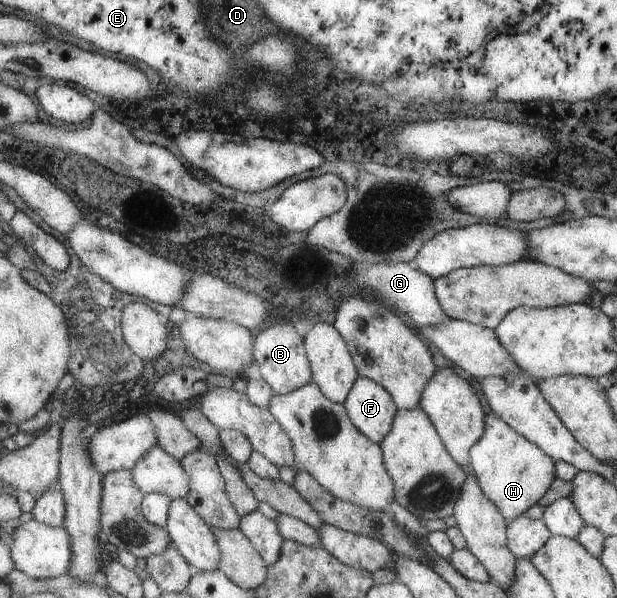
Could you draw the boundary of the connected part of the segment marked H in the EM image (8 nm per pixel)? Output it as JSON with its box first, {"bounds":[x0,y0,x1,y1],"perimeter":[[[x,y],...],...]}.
{"bounds":[468,412,556,521],"perimeter":[[[490,412],[483,418],[483,434],[469,448],[468,470],[476,479],[482,494],[496,507],[500,516],[509,521],[519,517],[536,504],[556,478],[554,461],[538,446],[531,444]]]}

